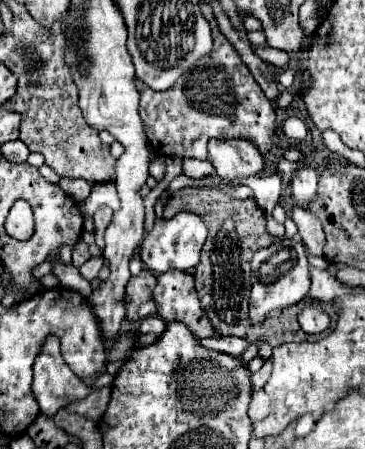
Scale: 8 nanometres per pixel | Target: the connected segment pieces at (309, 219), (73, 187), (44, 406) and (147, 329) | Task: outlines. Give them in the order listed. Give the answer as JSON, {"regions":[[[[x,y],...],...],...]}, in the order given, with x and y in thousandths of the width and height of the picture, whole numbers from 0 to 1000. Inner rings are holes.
{"regions":[[[[811,457],[805,470],[800,470],[800,488],[805,488],[805,497],[816,501],[816,523],[827,528],[827,541],[838,546],[838,555],[844,555],[849,563],[882,568],[893,528],[888,528],[888,519],[882,519],[882,501],[877,501],[877,492],[860,483],[860,474],[849,474],[844,465],[827,465],[827,461]]],[[[164,399],[164,421],[181,425],[181,434],[192,434],[197,443],[236,443],[252,412],[230,399]]],[[[132,751],[99,800],[88,853],[88,875],[110,902],[110,920],[148,929],[159,911],[230,889],[252,869],[255,860],[230,857],[170,800],[164,755]]],[[[400,706],[400,710],[384,719],[384,742],[422,742],[422,746],[438,746],[449,733],[455,733],[455,719],[438,715],[433,706]]]]}

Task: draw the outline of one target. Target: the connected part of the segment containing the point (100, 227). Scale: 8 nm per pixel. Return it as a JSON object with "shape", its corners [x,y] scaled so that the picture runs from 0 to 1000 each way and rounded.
{"shape":[[[274,461],[263,474],[258,474],[258,497],[263,497],[263,546],[282,559],[288,539],[285,539],[285,519],[290,506],[301,501],[307,492],[307,465],[301,461]]]}

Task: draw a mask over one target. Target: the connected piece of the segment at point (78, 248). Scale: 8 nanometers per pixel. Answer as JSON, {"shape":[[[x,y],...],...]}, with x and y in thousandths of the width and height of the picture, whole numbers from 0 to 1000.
{"shape":[[[214,537],[214,541],[203,546],[203,559],[197,559],[197,586],[203,586],[203,595],[219,595],[219,590],[236,586],[247,572],[252,572],[252,568],[247,568],[241,546],[236,546],[230,537]]]}

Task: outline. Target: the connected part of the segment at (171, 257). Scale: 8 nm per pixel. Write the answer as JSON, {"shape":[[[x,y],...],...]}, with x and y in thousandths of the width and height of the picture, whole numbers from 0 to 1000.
{"shape":[[[493,470],[471,488],[427,488],[422,510],[395,528],[384,546],[384,577],[411,604],[427,608],[455,608],[466,599],[515,604],[542,590],[564,528],[570,528],[570,506],[542,479]]]}

